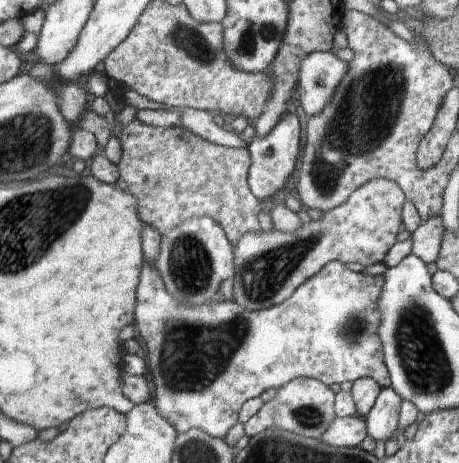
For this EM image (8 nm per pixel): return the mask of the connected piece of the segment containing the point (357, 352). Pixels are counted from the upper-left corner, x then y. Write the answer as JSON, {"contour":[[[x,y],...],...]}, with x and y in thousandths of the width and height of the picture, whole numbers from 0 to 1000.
{"contour":[[[730,562],[614,657],[569,672],[538,672],[516,654],[410,661],[383,648],[355,609],[338,572],[314,564],[294,702],[320,749],[329,864],[390,937],[429,924],[486,946],[538,862],[647,816],[686,816],[708,832],[808,816],[832,838],[852,832],[826,724],[830,592],[773,587]]]}

